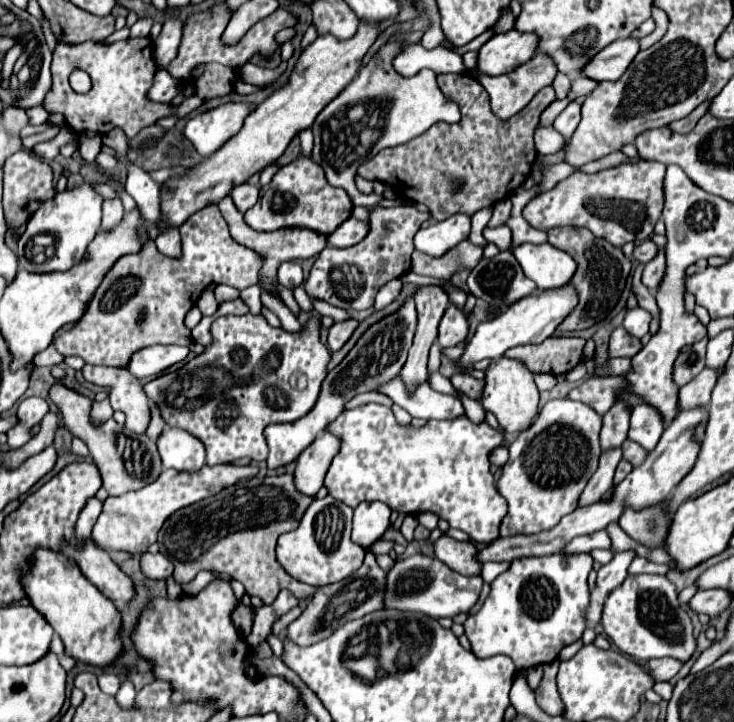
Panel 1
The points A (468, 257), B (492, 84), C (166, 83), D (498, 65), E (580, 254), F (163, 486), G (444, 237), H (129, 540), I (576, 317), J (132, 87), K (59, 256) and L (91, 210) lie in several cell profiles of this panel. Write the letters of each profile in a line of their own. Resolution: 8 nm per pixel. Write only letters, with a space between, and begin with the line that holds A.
A
B
C
D
E I
F H
G
J
K L

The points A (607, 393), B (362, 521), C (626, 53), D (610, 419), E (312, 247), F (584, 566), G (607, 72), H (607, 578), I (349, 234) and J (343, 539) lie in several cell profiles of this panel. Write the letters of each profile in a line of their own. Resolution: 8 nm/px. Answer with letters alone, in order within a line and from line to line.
A
B
C G
D
E
F
H
I
J

